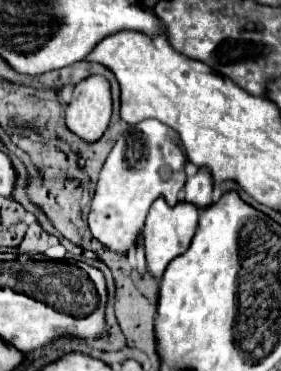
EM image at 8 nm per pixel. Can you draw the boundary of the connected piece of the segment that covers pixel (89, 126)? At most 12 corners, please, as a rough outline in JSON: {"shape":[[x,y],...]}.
{"shape":[[101,76],[73,90],[67,128],[97,142],[111,118],[111,90]]}

